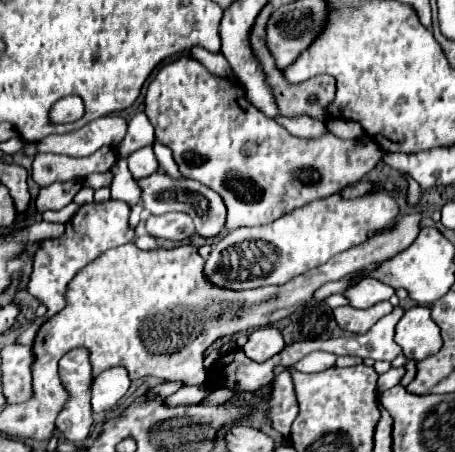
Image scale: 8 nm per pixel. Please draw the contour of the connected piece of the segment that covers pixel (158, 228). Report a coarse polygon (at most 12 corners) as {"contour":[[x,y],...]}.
{"contour":[[184,213],[150,215],[146,231],[164,241],[194,235],[192,217]]}

